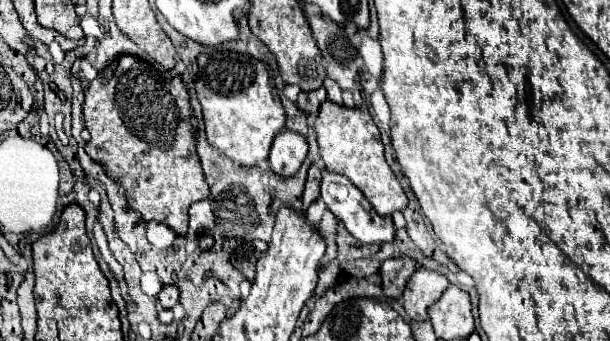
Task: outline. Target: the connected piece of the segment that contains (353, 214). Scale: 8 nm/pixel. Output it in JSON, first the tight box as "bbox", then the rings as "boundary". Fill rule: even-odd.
{"bbox":[321,169,395,243],"boundary":[[[323,169],[321,173],[323,173],[321,199],[325,201],[327,209],[347,227],[347,231],[359,243],[383,243],[383,241],[393,241],[395,239],[395,229],[393,229],[391,217],[383,217],[383,215],[375,213],[375,209],[369,205],[369,201],[363,197],[363,193],[345,175],[331,173],[327,169]]]}

